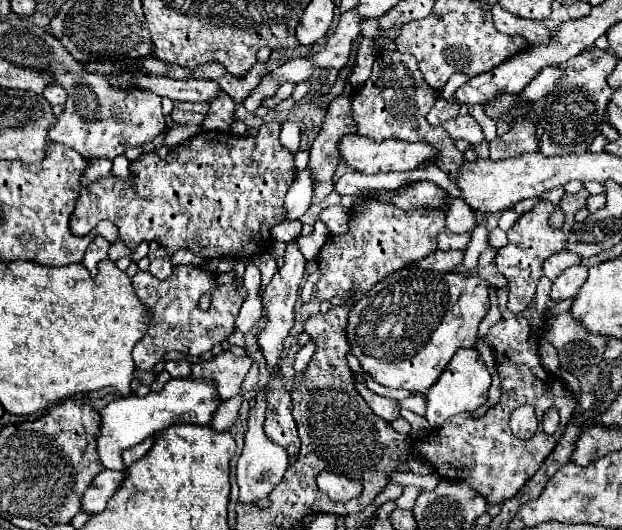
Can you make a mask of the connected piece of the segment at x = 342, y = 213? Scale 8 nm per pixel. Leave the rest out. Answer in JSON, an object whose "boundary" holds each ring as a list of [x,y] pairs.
{"boundary":[[[333,205],[333,207],[327,207],[321,211],[319,219],[327,225],[329,233],[333,235],[343,235],[347,233],[347,219],[349,219],[349,211],[345,205]]]}

